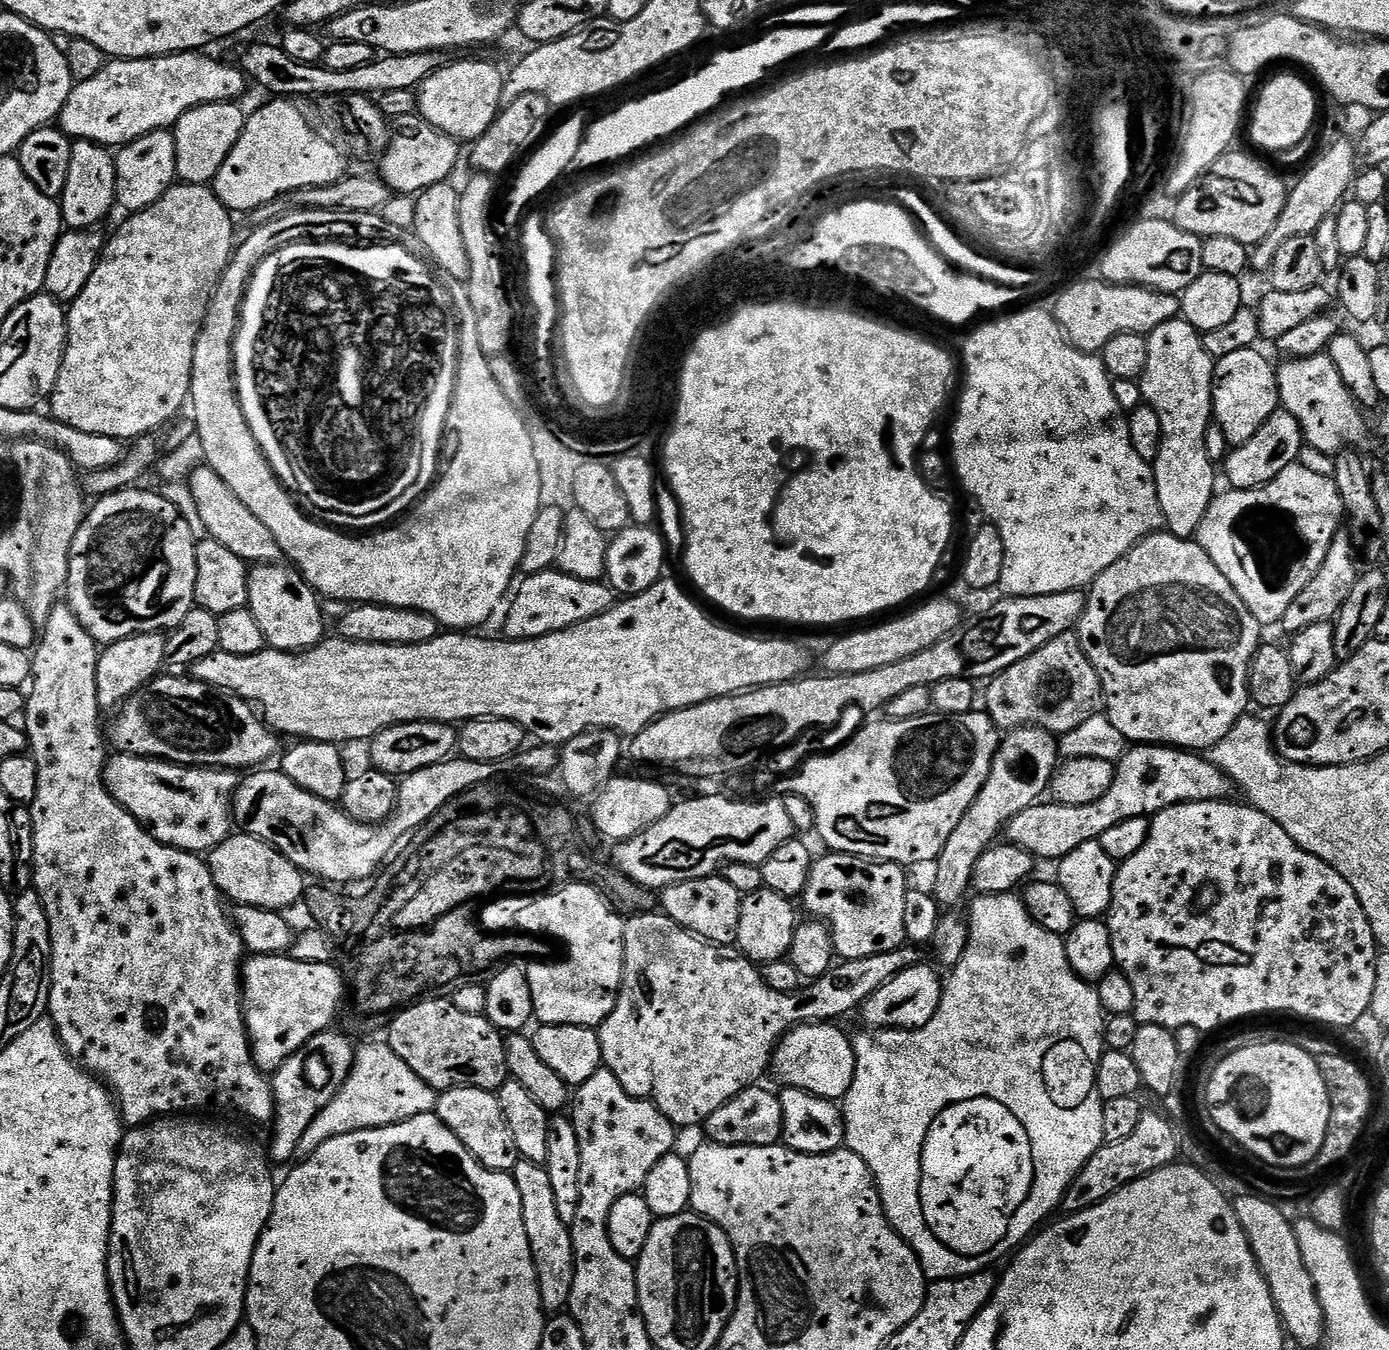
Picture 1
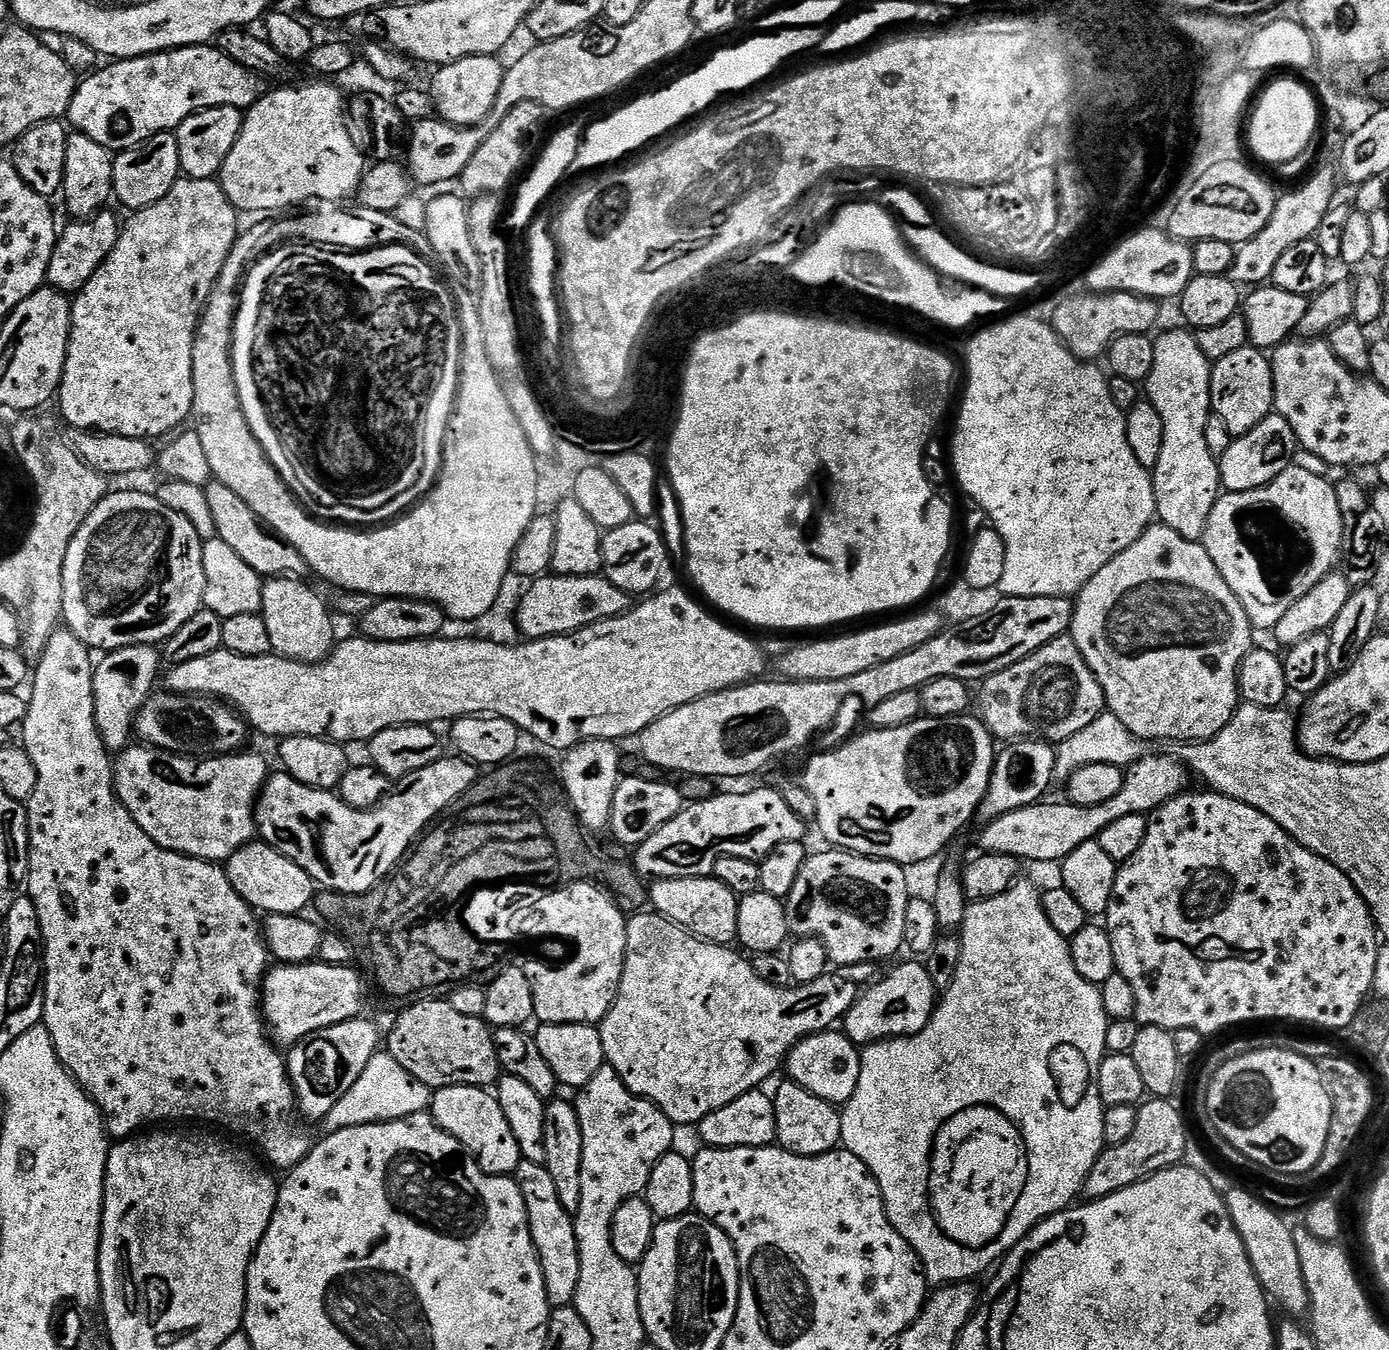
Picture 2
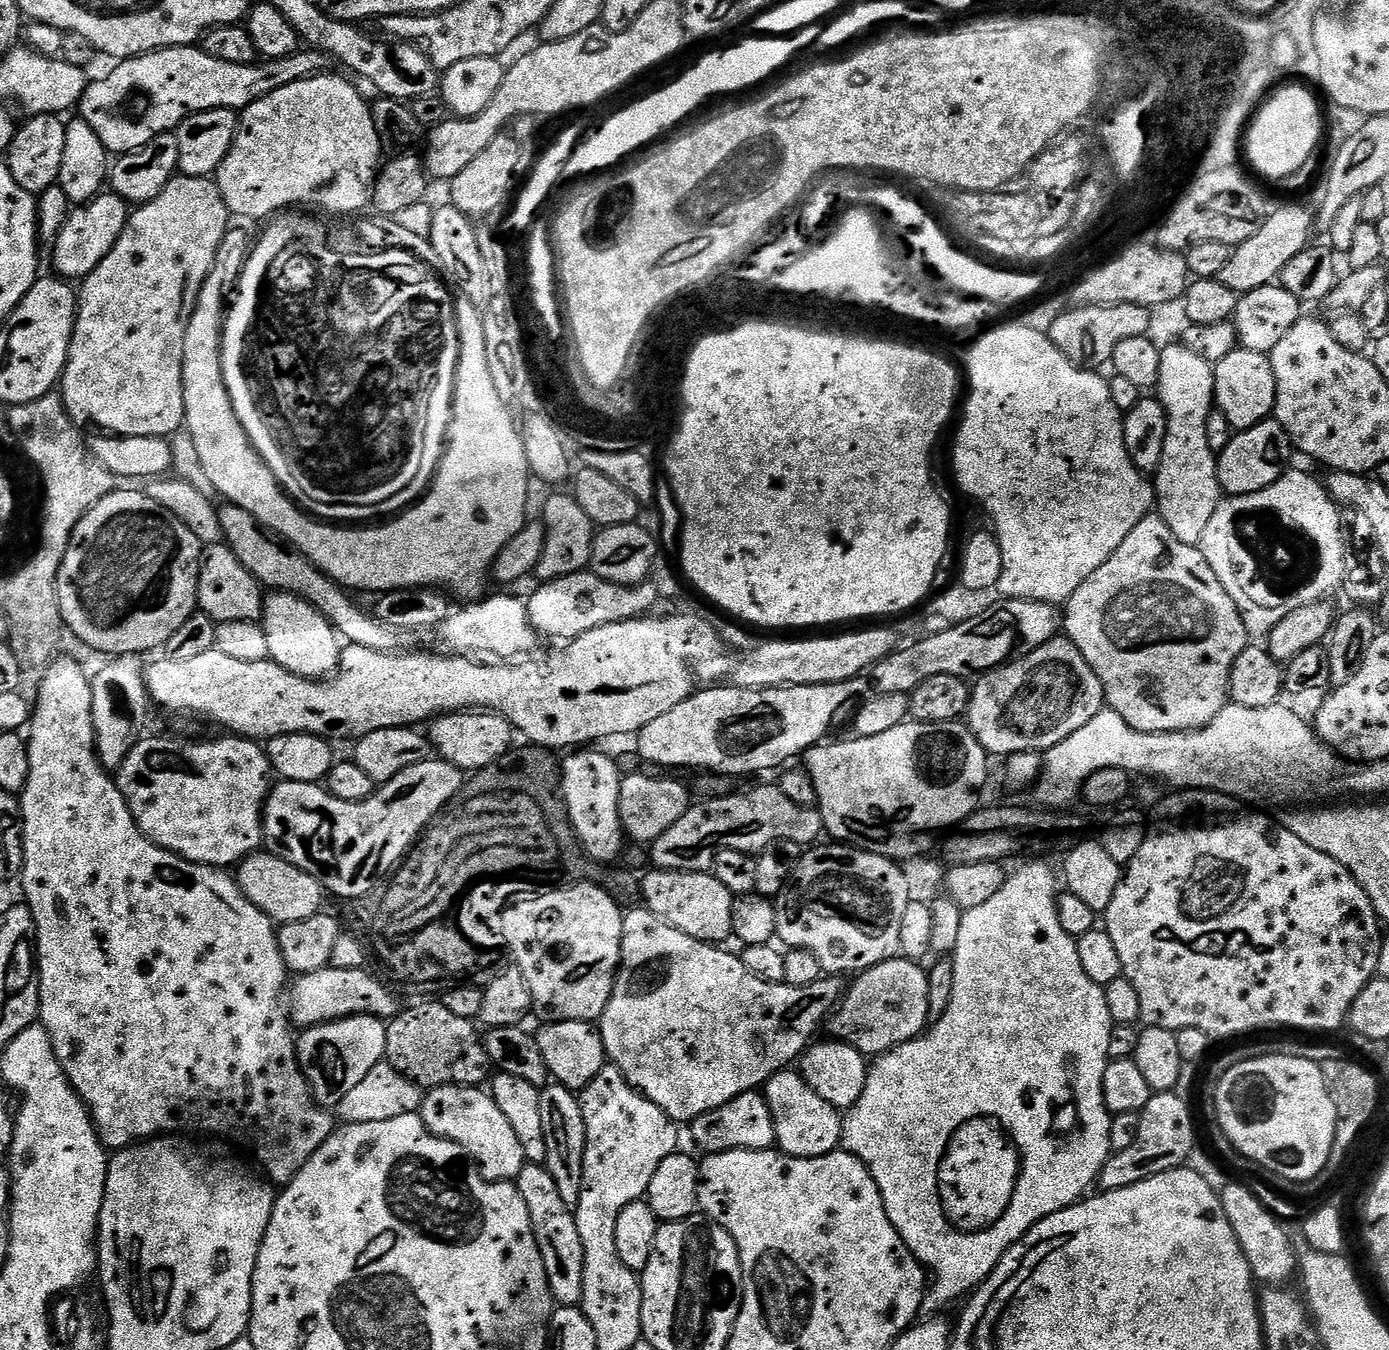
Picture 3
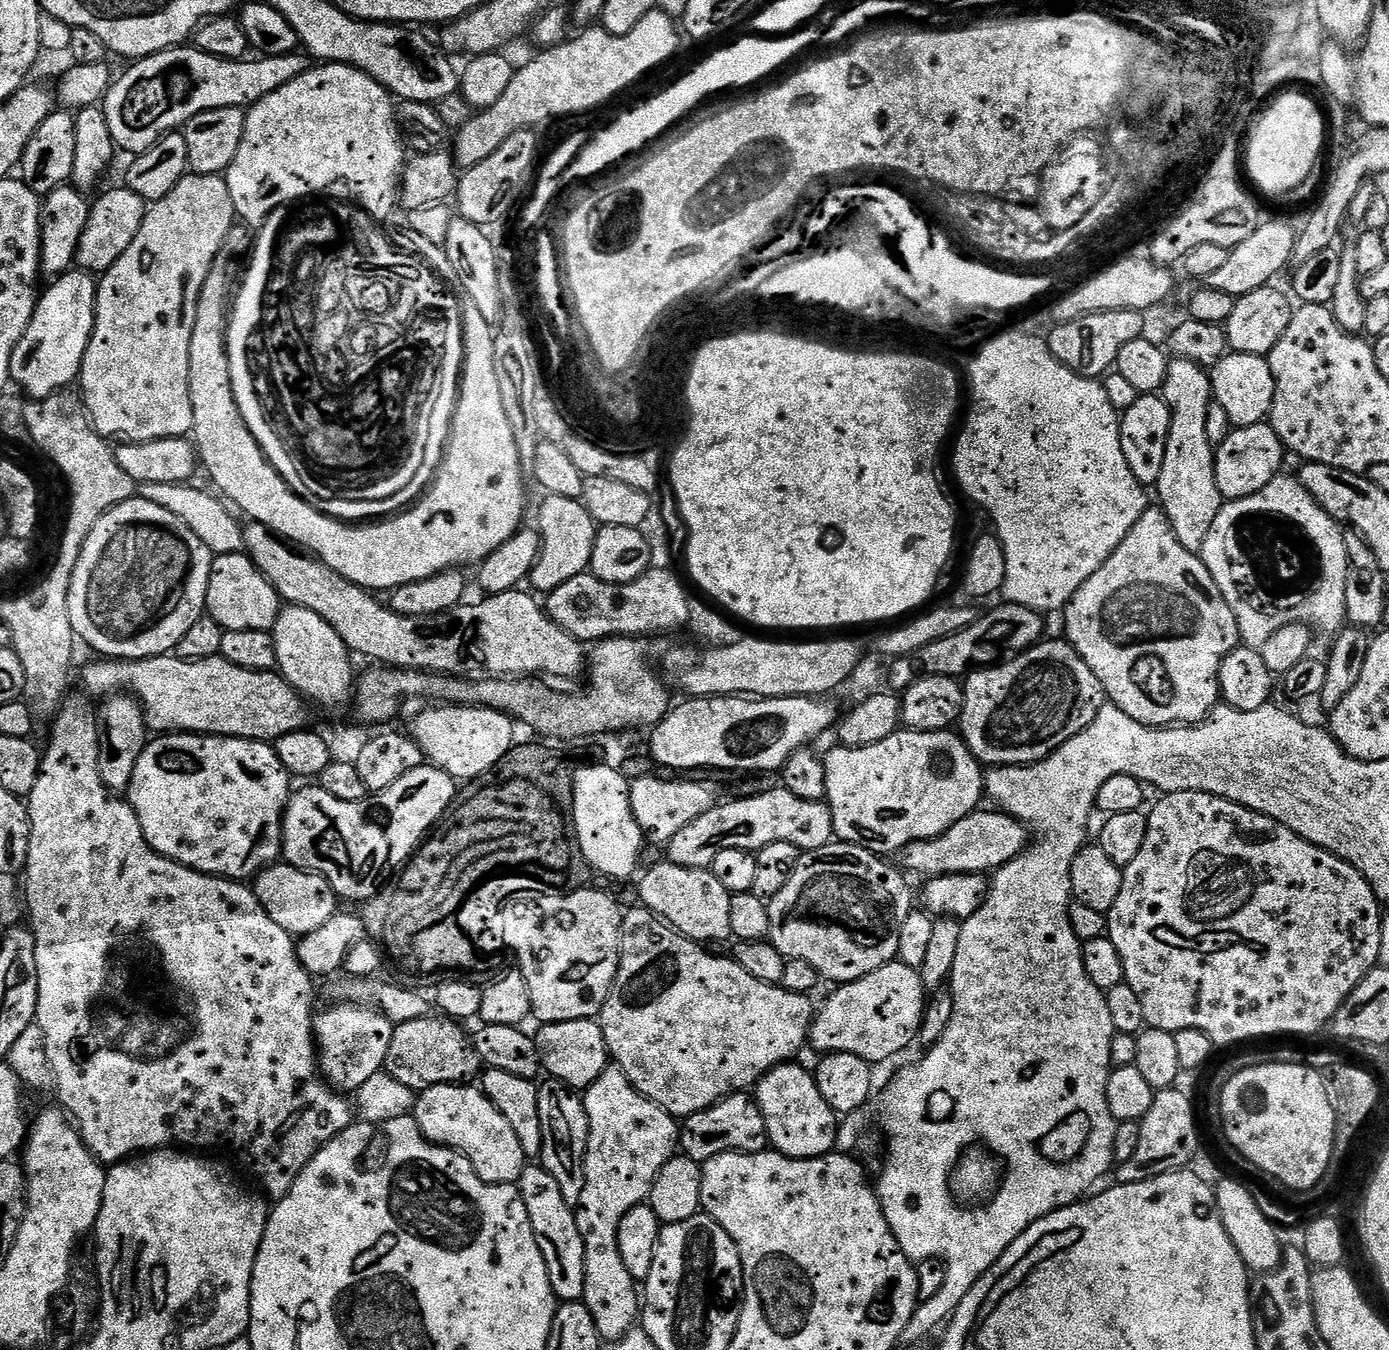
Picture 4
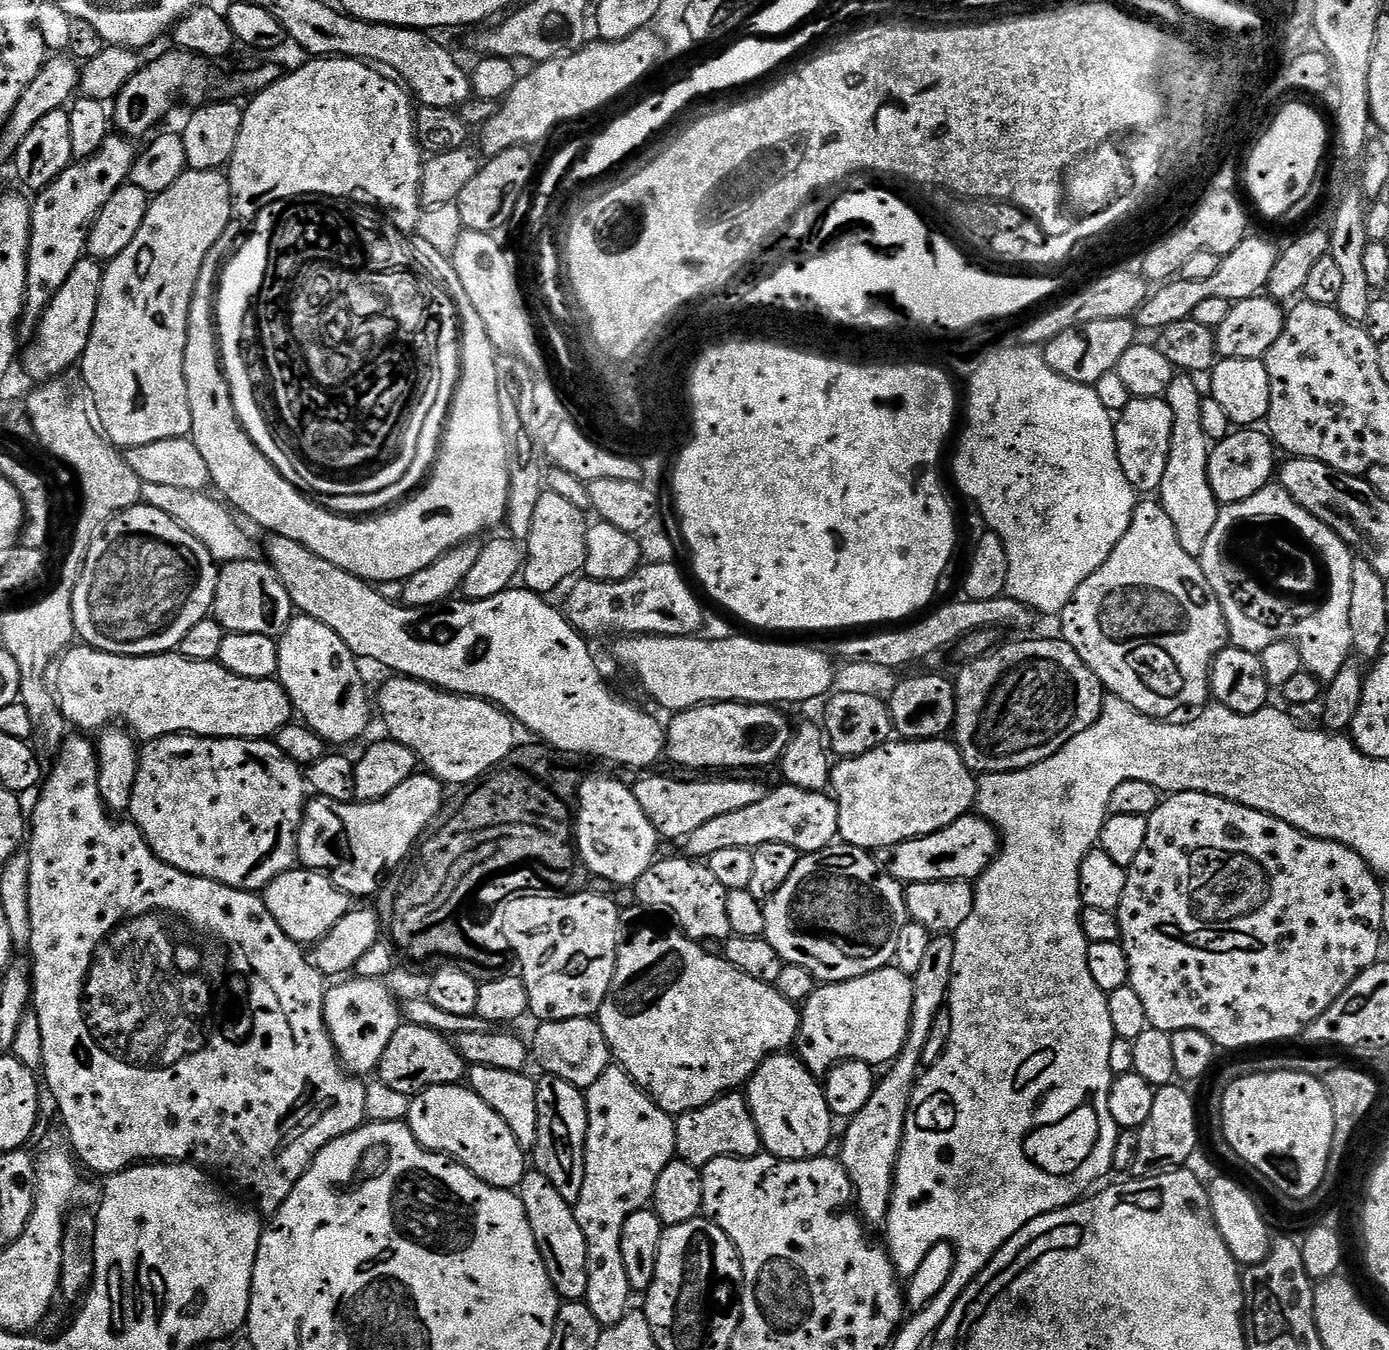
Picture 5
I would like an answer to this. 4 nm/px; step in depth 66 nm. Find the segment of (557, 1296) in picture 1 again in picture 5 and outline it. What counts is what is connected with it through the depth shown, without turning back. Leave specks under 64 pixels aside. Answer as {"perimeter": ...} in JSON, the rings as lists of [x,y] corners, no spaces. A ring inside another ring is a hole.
{"perimeter":[[[535,1170],[525,1171],[518,1189],[518,1195],[522,1206],[526,1206],[526,1218],[530,1218],[530,1230],[534,1230],[534,1238],[538,1242],[538,1250],[546,1262],[546,1270],[550,1274],[550,1282],[554,1286],[554,1290],[564,1302],[584,1300],[586,1294],[586,1262],[588,1261],[586,1258],[586,1237],[582,1235],[582,1230],[578,1226],[575,1207],[568,1204],[566,1198],[562,1198],[562,1194],[558,1194],[558,1190],[554,1190],[554,1182],[550,1182],[550,1178],[546,1178],[546,1174]]]}

